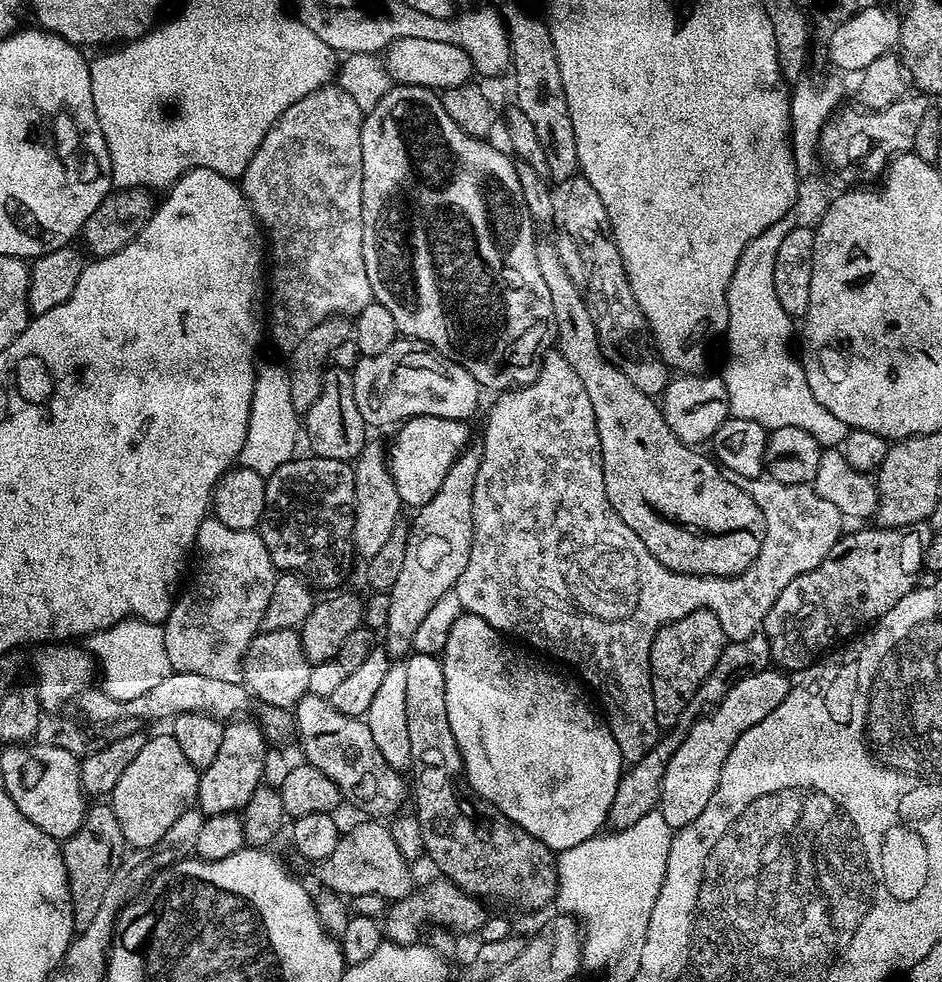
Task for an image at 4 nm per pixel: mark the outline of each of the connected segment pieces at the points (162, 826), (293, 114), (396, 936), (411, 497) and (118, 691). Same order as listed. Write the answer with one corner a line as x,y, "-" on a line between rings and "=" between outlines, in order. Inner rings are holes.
171,734
149,738
138,758
134,758
122,778
118,778
118,786
114,786
110,797
118,826
122,826
125,845
132,847
133,844
136,850
156,847
162,834
174,826
174,821
196,804
199,778
200,772
190,766
189,759
182,754
=
325,86
306,94
306,98
298,98
290,110
286,110
274,122
274,126
262,138
258,150
254,150
254,158
246,166
244,175
238,183
248,200
248,206
266,233
266,244
270,249
270,279
266,284
266,324
270,336
276,339
276,344
285,350
296,347
296,343
304,337
305,332
318,326
323,320
333,318
352,318
362,310
362,306
373,303
370,278
366,278
366,262
362,262
362,111
358,103
350,98
346,90
337,86
=
437,877
420,889
416,888
406,897
393,901
382,916
381,933
383,937
394,944
412,944
419,941
420,930
426,922
443,927
449,931
477,933
482,922
488,915
487,909
477,897
469,895
461,890
452,880
447,877
=
415,416
412,420
403,421
395,429
396,437
392,440
392,448
387,453
388,468
392,471
394,486
398,486
398,498
401,505
418,510
434,494
438,494
438,486
442,486
442,478
450,474
450,466
458,459
464,449
469,447
469,425
462,420
438,418
437,416
=
119,620
114,626
93,632
86,648
98,665
99,679
104,679
102,687
106,694
110,694
110,698
138,698
138,694
151,690
173,671
163,646
163,627
145,620

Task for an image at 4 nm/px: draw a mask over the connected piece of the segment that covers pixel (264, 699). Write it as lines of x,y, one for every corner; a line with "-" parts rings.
283,628
269,632
260,630
250,644
246,646
245,656
241,659
242,683
261,705
269,704
288,710
307,693
312,668
313,664
306,658
306,654
300,645
300,633
297,629

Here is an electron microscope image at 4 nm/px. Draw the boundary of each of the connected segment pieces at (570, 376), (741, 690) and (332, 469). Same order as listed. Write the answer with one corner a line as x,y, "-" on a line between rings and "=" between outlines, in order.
549,350
544,353
536,369
534,382
530,382
524,388
513,388
499,393
495,399
492,409
488,412
488,421
484,424
484,445
479,445
478,448
480,465
478,466
478,474
474,478
474,494
472,495
470,562
466,562
466,570
462,570
462,578
458,578
454,589
456,597
464,612
482,618
490,627
495,628
505,637
515,638
517,641
525,640
525,642
520,642
525,645
533,644
533,646
528,646
533,649
541,648
541,650
536,650
541,653
549,652
550,655
565,660
570,667
577,668
581,676
579,679
581,681
589,680
593,690
600,695
600,700
604,703
602,712
606,717
608,729
614,734
614,742
618,742
618,750
629,765
637,764
642,758
646,758
646,754
650,754
650,750
662,735
662,725
658,723
654,714
652,675
650,674
650,646
654,642
654,634
658,634
658,630
672,620
686,618
686,614
694,614
694,610
708,608
716,613
718,622
722,622
722,630
729,641
750,638
756,632
761,631
770,606
774,606
774,602
778,602
778,594
782,594
782,590
786,590
786,586
790,586
790,582
794,582
794,578
798,578
798,574
806,574
810,570
814,570
814,566
818,566
828,557
830,550
834,550
834,546
840,541
840,537
845,531
844,520
840,517
840,512
852,520
860,520
856,522
864,522
867,521
864,520
867,516
868,519
875,517
876,503
880,501
880,493
876,490
875,479
867,472
854,470
854,466
850,466
850,462
846,462
843,451
840,450
824,450
822,452
818,461
817,473
814,474
810,483
811,486
808,484
786,485
784,482
765,478
763,475
746,478
742,474
727,473
728,480
737,484
743,492
751,494
754,502
762,510
764,515
762,550
758,550
758,558
754,558
754,562
750,562
750,566
746,566
746,570
742,570
740,576
682,574
662,566
662,562
658,562
658,558
654,558
654,554
650,554
650,550
646,550
642,538
638,538
638,534
634,534
634,530
630,530
630,526
626,526
626,522
622,522
622,518
618,518
614,506
610,506
610,502
606,498
606,486
602,474
602,454
598,442
598,426
594,422
594,406
590,406
590,398
586,395
586,389
582,386
581,380
578,379
578,374
574,374
570,362
566,362
566,358
562,358
562,354
558,350
=
780,670
755,672
752,676
744,676
732,685
732,689
722,698
719,704
692,723
692,728
684,736
682,746
674,750
670,762
664,768
664,777
660,787
658,811
673,830
679,830
694,822
702,810
706,810
706,802
714,798
714,790
720,781
722,766
738,738
750,730
766,714
770,714
788,697
793,681
787,680
=
307,455
287,460
266,477
266,506
258,531
277,570
295,572
317,589
336,590
343,585
342,560
351,549
352,532
346,528
351,528
348,516
356,509
354,467
347,460

